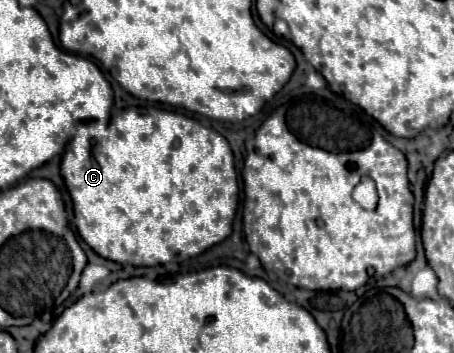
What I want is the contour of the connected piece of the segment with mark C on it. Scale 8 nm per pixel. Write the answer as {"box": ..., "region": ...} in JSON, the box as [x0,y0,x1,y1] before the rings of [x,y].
{"box":[47,107,240,266],"region":[[[129,107],[113,116],[110,110],[108,122],[78,122],[72,142],[47,163],[59,165],[68,186],[73,206],[73,217],[68,218],[70,228],[102,258],[120,264],[158,266],[198,256],[232,232],[240,191],[230,144],[216,130],[184,114],[155,107],[140,114]]]}

